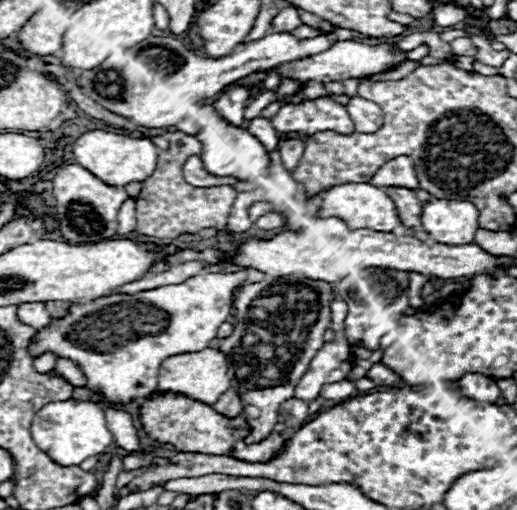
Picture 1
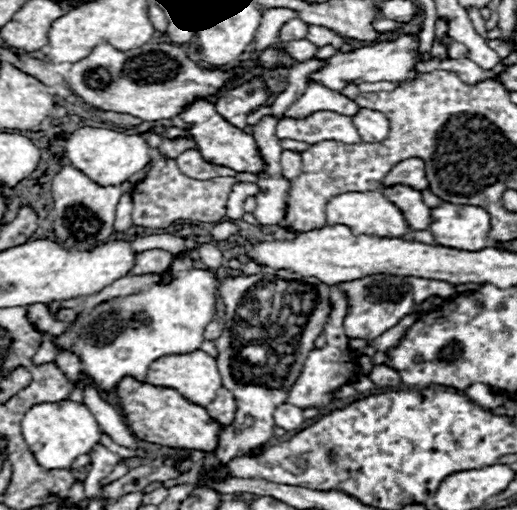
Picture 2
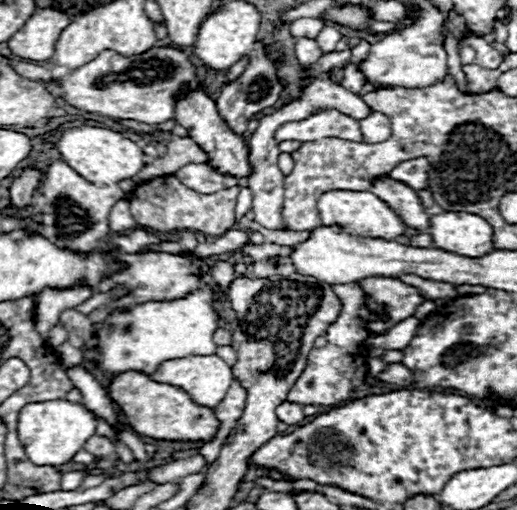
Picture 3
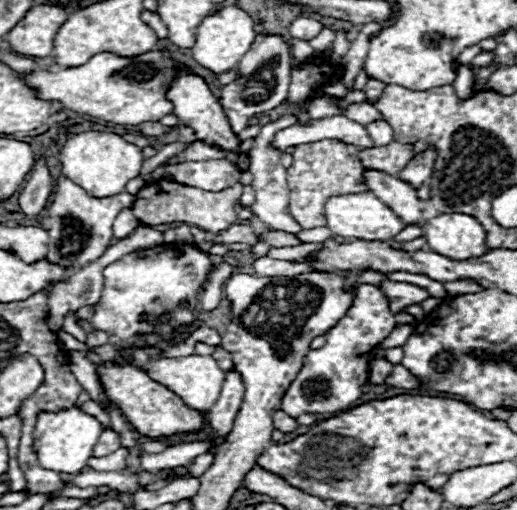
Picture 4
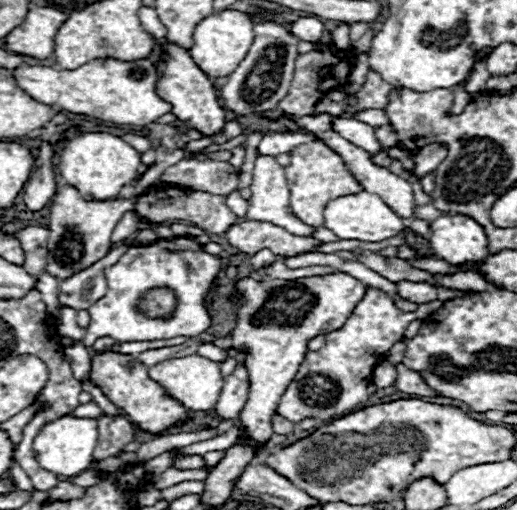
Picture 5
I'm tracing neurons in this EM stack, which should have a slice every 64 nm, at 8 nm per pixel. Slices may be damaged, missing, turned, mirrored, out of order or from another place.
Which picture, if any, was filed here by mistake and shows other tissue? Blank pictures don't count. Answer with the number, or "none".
none

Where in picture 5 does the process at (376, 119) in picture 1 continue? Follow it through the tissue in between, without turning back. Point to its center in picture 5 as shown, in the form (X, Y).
(387, 137)

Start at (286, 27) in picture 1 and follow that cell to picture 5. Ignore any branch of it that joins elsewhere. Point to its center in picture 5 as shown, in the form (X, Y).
(309, 29)

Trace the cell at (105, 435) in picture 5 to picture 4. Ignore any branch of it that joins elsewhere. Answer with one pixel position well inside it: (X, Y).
(109, 443)

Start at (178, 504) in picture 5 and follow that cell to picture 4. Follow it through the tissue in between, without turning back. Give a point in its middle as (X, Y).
(182, 509)

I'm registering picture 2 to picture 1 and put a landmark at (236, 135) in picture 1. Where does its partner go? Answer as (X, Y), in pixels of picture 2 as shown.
(239, 136)

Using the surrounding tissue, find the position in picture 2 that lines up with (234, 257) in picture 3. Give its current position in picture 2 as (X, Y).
(228, 248)

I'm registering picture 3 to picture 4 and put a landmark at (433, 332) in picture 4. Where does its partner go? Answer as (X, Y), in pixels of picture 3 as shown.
(440, 332)

